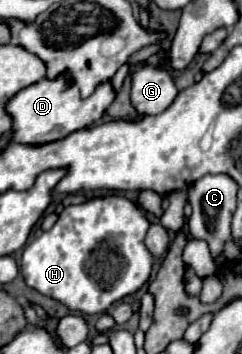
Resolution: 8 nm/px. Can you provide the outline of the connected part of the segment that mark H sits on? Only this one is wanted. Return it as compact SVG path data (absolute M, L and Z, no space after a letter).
M103 196L93 198L87 204L67 206L51 230L43 232L39 238L25 246L21 256L21 274L25 284L43 296L59 300L71 310L85 314L105 312L113 302L137 292L149 280L153 256L143 244L147 228L149 222L143 210L123 196Z

